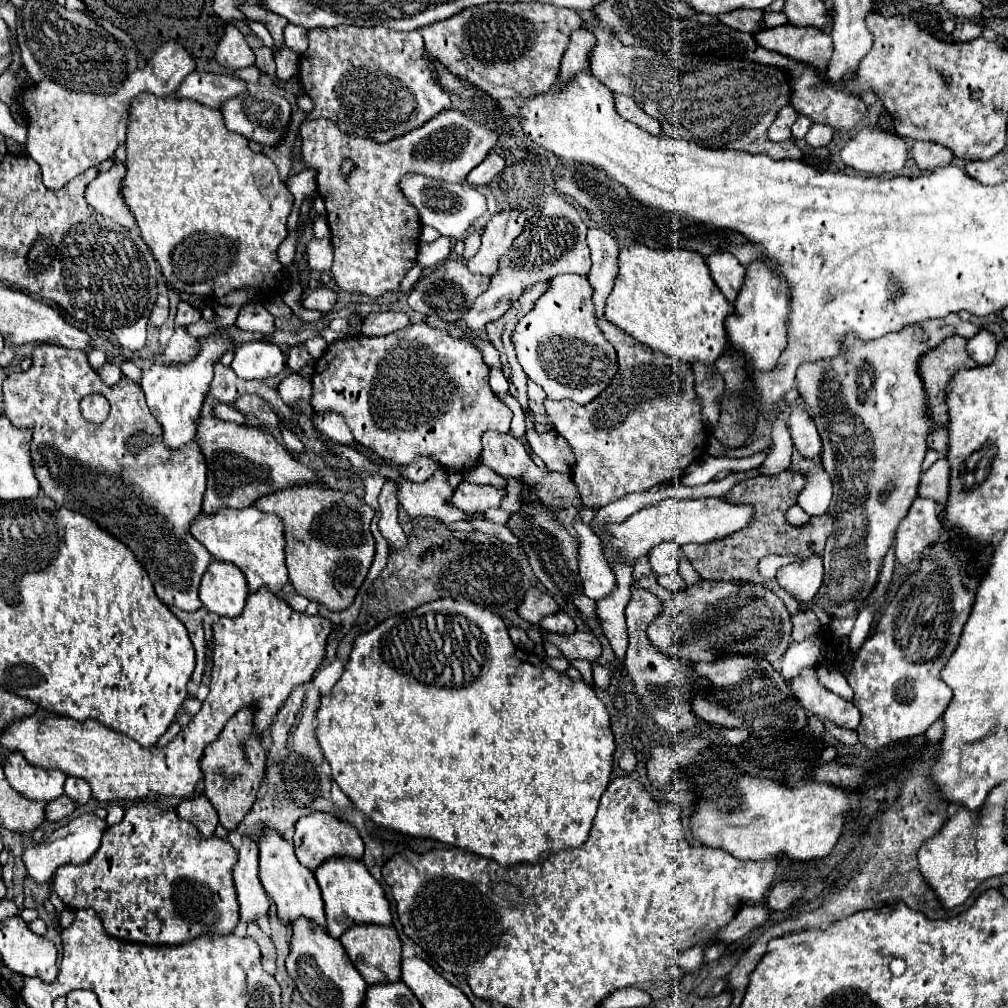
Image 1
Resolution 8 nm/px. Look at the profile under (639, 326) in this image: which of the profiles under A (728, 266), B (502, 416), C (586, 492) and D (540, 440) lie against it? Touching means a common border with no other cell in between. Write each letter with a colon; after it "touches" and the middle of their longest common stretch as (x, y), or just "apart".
A: touches (714, 282)
B: apart
C: touches (627, 333)
D: apart

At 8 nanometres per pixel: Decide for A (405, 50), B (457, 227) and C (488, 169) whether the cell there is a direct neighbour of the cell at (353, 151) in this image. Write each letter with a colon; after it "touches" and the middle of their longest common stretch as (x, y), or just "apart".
A: touches (373, 139)
B: touches (428, 177)
C: touches (477, 165)

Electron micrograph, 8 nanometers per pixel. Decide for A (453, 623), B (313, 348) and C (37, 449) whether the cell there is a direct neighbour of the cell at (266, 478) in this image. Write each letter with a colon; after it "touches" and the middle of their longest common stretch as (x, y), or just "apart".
A: apart
B: apart
C: touches (206, 472)

